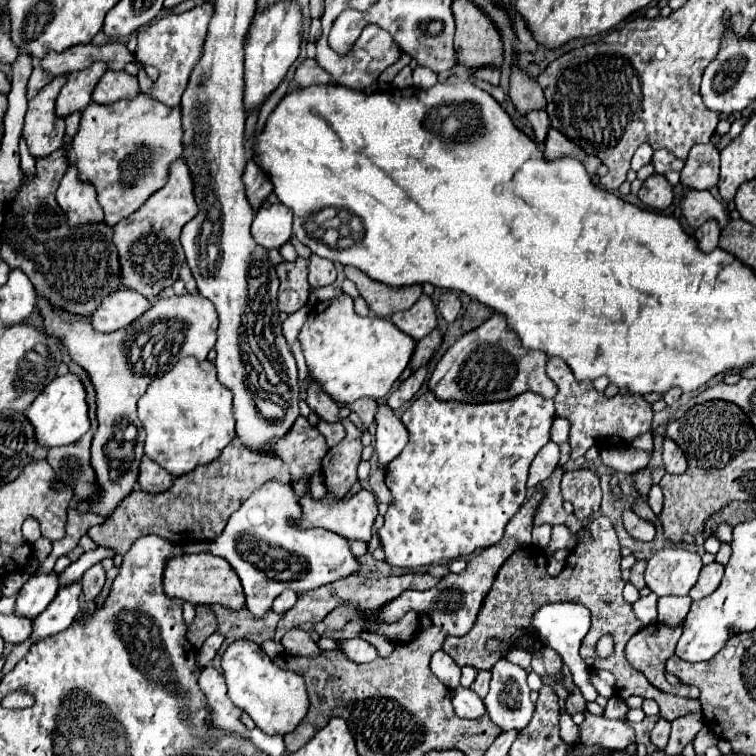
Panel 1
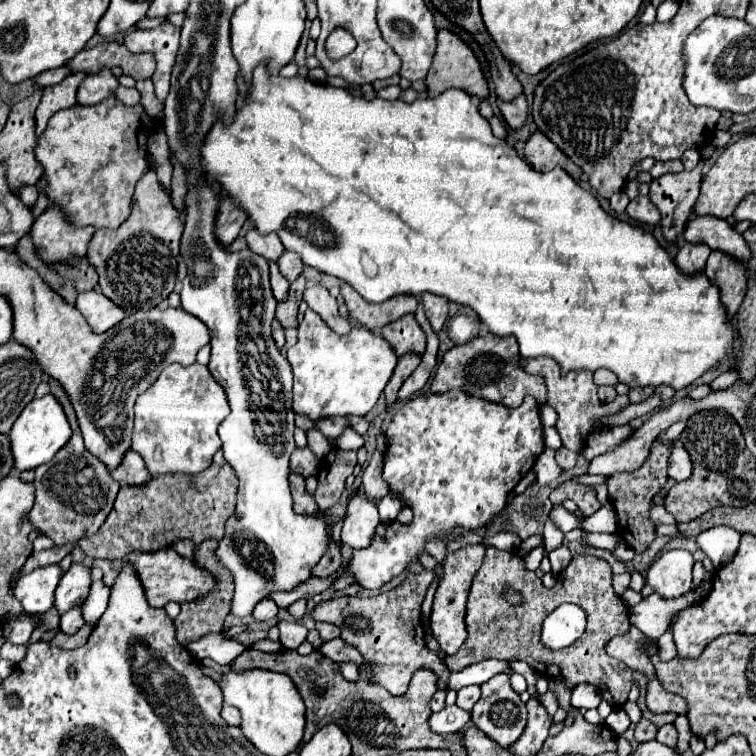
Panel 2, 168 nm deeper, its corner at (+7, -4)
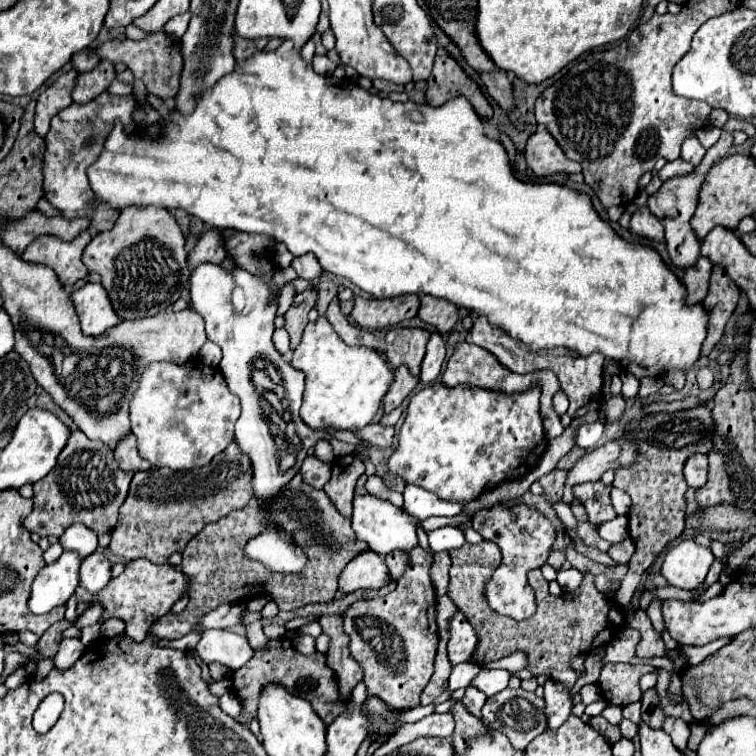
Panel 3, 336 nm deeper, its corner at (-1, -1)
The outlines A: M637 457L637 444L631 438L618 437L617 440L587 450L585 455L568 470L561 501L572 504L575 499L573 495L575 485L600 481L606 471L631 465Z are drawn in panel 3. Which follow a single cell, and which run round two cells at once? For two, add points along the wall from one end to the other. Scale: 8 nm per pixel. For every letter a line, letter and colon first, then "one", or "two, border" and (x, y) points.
A: one

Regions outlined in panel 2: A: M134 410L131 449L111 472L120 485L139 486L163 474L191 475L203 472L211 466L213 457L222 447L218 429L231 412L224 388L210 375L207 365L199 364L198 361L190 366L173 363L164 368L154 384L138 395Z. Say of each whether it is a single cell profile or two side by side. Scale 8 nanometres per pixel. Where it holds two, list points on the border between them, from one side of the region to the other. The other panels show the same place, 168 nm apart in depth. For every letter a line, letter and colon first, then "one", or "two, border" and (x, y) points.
A: two, border (131, 449), (140, 456), (145, 467), (153, 476)

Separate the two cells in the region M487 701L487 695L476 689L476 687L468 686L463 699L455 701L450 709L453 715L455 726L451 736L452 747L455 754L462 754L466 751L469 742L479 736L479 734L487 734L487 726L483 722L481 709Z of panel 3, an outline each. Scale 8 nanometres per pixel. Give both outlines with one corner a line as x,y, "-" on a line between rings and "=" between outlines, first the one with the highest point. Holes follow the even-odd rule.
468,686
466,688
466,694
463,699
461,699
463,705
466,706
468,712
470,712
474,717
481,720
483,718
481,709
485,702
487,701
487,695
476,689
476,687
=
462,700
455,701
449,712
455,721
454,732
451,736
452,747
455,754
465,753
469,742
479,734
487,734
488,727
482,719
477,719
467,711

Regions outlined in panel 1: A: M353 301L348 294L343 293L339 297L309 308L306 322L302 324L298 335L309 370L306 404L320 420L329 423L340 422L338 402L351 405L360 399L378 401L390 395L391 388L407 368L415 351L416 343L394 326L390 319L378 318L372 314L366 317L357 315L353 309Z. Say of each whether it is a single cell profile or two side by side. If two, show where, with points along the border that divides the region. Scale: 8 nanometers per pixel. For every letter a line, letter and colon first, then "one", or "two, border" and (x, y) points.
A: two, border (309, 379), (322, 392), (336, 403)

